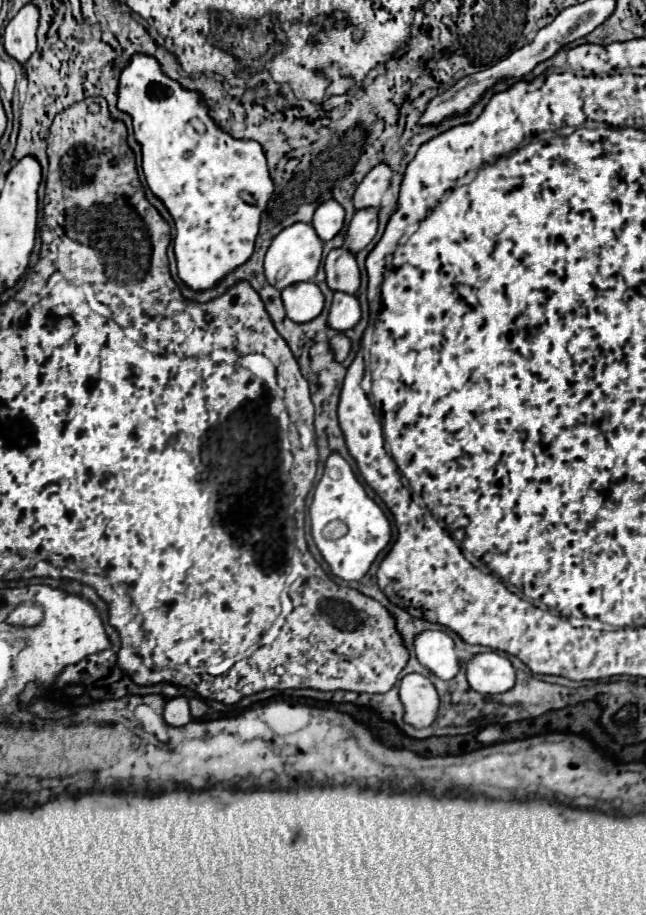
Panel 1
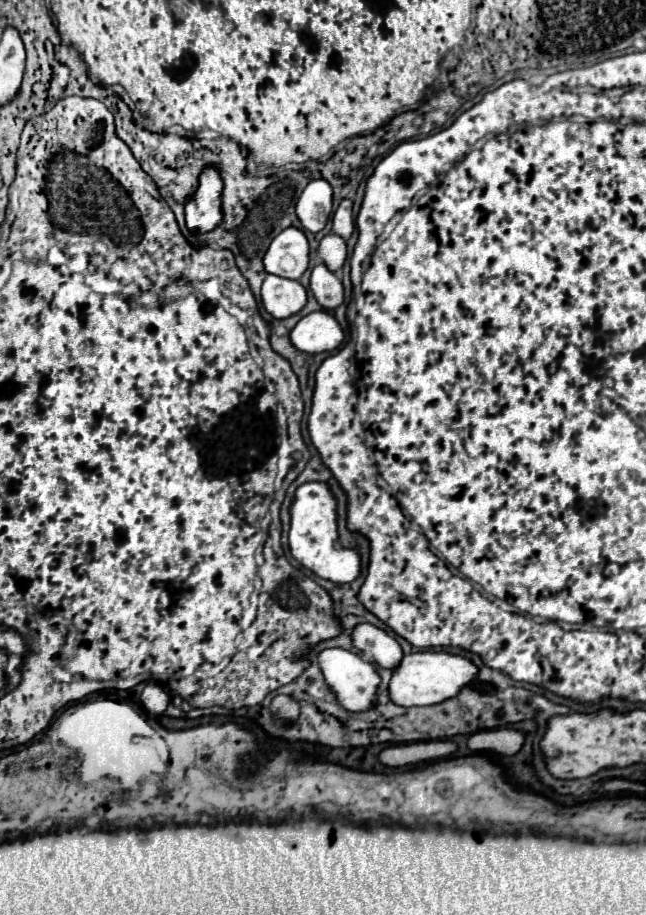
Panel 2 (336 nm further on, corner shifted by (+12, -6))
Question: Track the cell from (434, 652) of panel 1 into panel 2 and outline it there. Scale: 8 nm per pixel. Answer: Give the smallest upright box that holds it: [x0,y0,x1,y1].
[352,623,404,671]

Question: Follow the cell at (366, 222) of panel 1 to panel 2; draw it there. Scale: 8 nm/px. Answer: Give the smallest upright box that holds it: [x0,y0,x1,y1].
[318,233,346,271]

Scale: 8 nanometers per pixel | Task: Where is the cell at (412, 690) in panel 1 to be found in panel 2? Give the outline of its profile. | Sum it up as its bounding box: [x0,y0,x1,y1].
[318,649,382,711]

